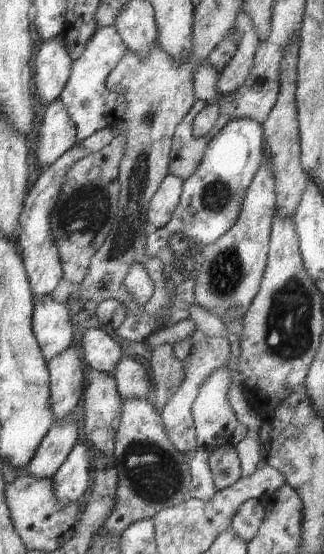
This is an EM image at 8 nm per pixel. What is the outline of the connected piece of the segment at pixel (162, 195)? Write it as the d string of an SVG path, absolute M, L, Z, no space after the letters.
M171 173L167 175L150 202L148 222L152 222L159 229L171 222L182 197L184 182L177 175Z

